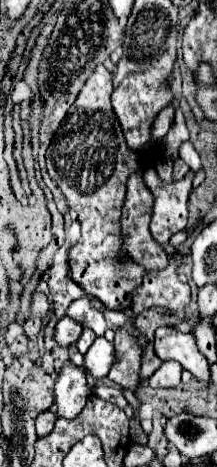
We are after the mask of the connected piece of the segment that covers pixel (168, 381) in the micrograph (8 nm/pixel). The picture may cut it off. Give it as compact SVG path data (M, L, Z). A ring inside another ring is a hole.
M173 360L163 362L157 368L157 372L147 380L147 384L151 388L173 388L173 386L177 386L181 382L181 370L183 368L179 364L175 364Z

